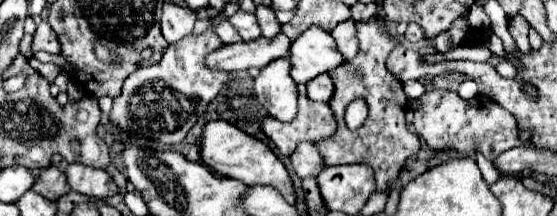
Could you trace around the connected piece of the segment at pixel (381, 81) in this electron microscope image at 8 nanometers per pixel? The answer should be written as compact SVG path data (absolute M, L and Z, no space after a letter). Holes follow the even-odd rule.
M375 19L357 23L357 39L359 39L359 51L355 59L343 61L339 67L335 67L335 71L329 71L329 77L333 79L333 85L335 85L335 91L329 99L329 107L339 127L335 135L331 135L331 139L321 139L319 143L315 143L315 147L319 149L325 165L351 165L351 163L371 165L371 169L375 171L377 191L385 193L389 191L391 183L397 181L405 161L419 151L421 141L415 133L407 129L405 111L409 107L409 99L403 93L403 85L385 67L385 59L395 47L393 41L389 39L387 33L379 31L379 27L375 25ZM357 97L367 97L369 117L363 123L363 127L359 127L353 133L345 127L343 113L347 105Z

